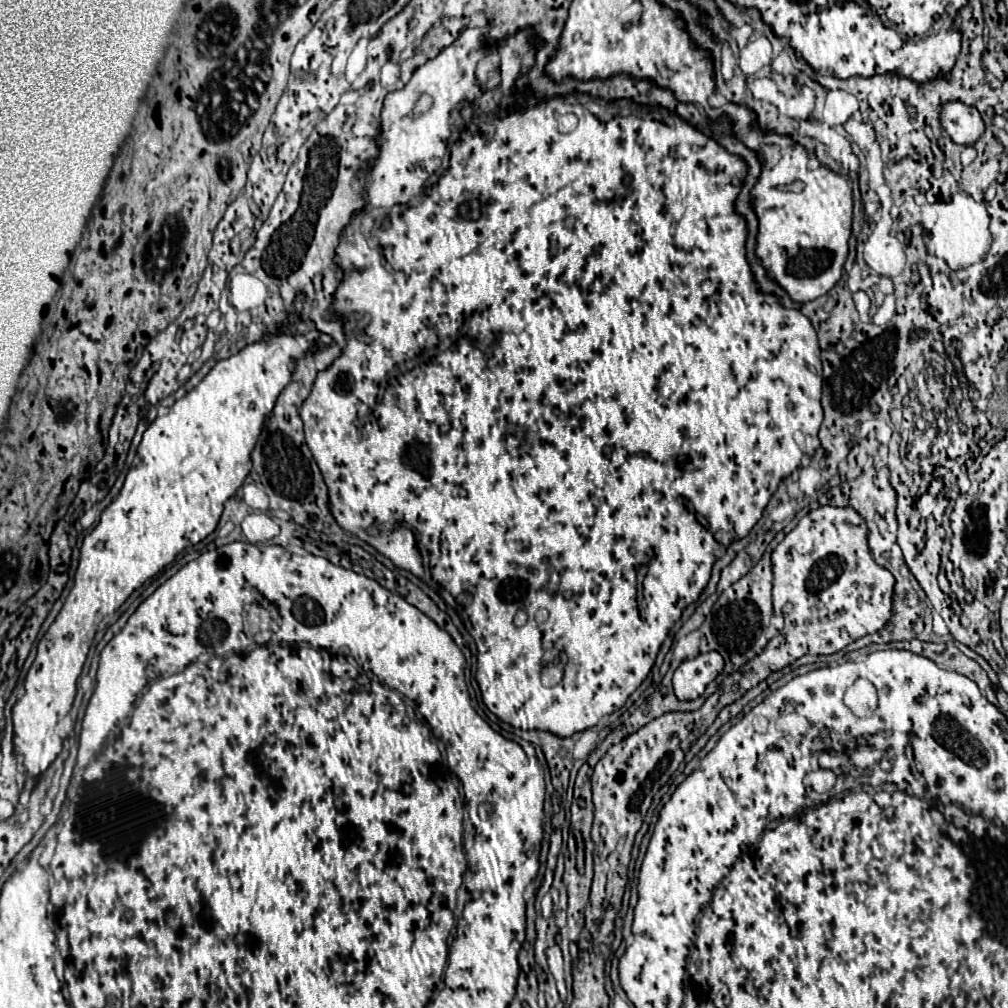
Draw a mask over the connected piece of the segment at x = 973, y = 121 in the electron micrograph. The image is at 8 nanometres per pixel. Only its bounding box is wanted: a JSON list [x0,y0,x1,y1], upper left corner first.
[941,101,985,145]

